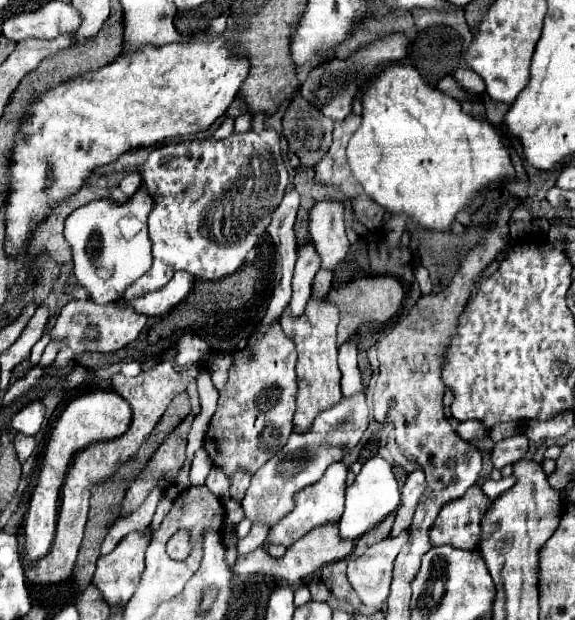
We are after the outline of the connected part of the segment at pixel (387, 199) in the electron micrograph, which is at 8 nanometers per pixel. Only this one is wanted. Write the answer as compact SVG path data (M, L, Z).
M388 64L362 96L362 126L348 144L348 164L356 182L390 214L406 214L410 220L446 232L456 214L500 178L512 178L514 168L510 152L490 122L464 114L460 102L438 88L428 86L418 70L410 64Z

